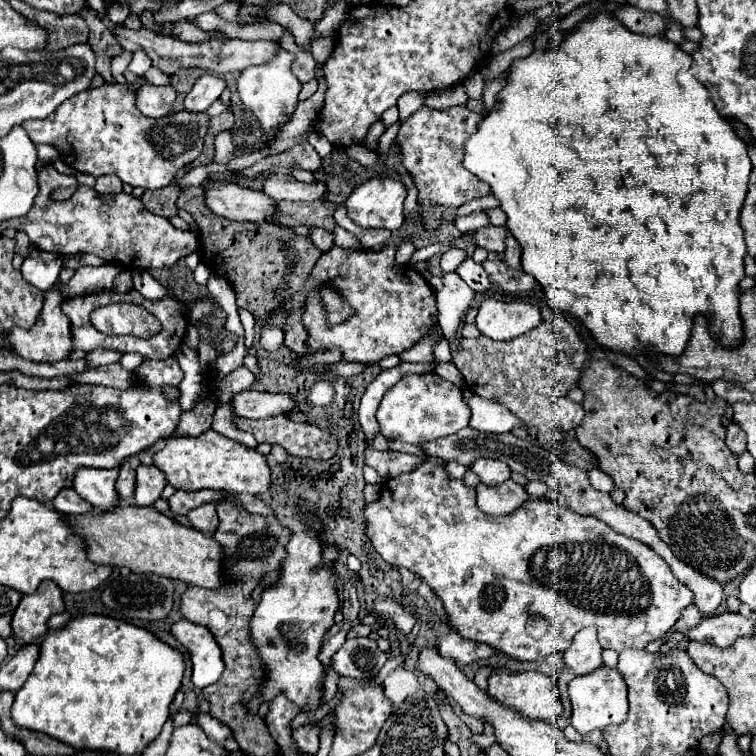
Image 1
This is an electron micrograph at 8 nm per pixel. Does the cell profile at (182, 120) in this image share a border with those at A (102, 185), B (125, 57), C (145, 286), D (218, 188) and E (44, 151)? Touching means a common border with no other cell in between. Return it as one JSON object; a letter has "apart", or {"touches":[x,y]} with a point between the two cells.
{"A":{"touches":[111,174]},"B":{"touches":[126,85]},"C":"apart","D":"apart","E":{"touches":[52,147]}}

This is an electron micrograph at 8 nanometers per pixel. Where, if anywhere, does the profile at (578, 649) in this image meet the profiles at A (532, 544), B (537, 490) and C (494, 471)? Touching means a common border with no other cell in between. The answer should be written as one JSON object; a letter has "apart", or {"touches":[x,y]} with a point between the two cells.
{"A":{"touches":[582,629]},"B":"apart","C":"apart"}

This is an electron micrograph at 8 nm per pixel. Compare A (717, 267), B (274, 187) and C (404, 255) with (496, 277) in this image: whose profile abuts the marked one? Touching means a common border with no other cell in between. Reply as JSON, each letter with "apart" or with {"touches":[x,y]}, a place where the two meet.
{"A":{"touches":[530,275]},"B":"apart","C":"apart"}

